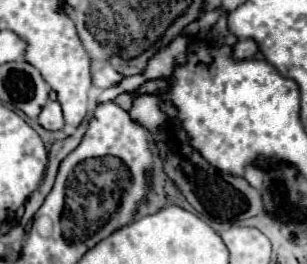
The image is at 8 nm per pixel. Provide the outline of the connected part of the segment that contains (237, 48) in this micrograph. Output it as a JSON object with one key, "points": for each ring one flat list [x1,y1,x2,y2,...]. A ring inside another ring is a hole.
{"points":[[238,40,232,46,232,58,236,60,246,60,246,58,254,58,258,52,258,46,254,40]]}

